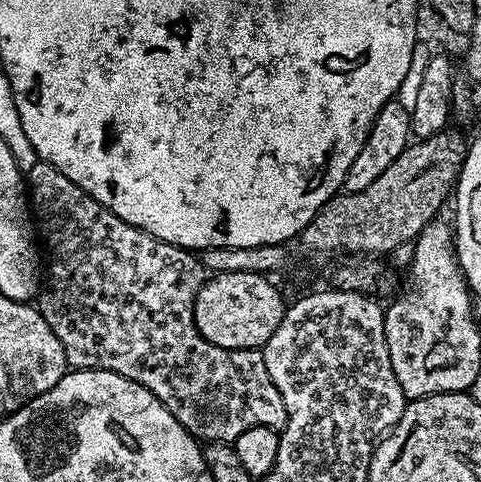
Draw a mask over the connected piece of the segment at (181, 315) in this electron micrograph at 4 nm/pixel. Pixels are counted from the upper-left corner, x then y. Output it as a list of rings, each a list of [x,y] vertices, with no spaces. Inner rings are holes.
[[[36,162],[25,173],[25,188],[29,193],[29,207],[37,221],[38,235],[45,245],[45,283],[40,287],[37,307],[45,318],[45,322],[49,322],[49,330],[53,330],[53,334],[57,334],[57,338],[65,350],[68,365],[72,369],[103,368],[107,372],[115,372],[127,380],[145,386],[145,390],[152,392],[163,403],[165,410],[169,410],[169,414],[173,414],[173,418],[177,418],[177,422],[181,422],[185,431],[200,442],[231,444],[237,438],[241,438],[241,434],[245,434],[245,430],[253,430],[253,426],[269,426],[276,430],[281,430],[285,426],[287,421],[285,402],[281,402],[281,394],[277,390],[277,386],[273,386],[273,378],[269,378],[269,370],[265,366],[262,351],[258,348],[222,348],[206,340],[197,330],[195,299],[203,289],[209,272],[203,267],[202,259],[194,251],[178,248],[175,244],[158,240],[156,236],[150,236],[129,222],[117,218],[117,214],[113,214],[101,202],[97,202],[88,192],[83,192],[81,186],[69,182],[69,178],[65,178],[65,174],[61,174],[51,164]]]

